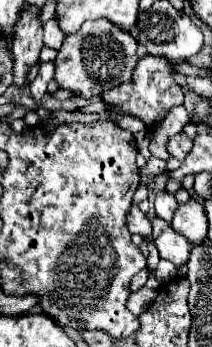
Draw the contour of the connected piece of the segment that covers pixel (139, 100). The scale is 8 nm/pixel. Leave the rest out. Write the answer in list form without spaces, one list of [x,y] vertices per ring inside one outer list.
[[[147,54],[145,58],[141,58],[137,62],[131,82],[125,82],[125,84],[115,86],[113,90],[105,92],[103,102],[111,104],[113,112],[125,112],[125,114],[139,118],[141,122],[145,122],[145,128],[151,134],[173,106],[183,104],[183,92],[173,80],[171,62],[165,62],[165,58],[153,58],[151,54]]]

